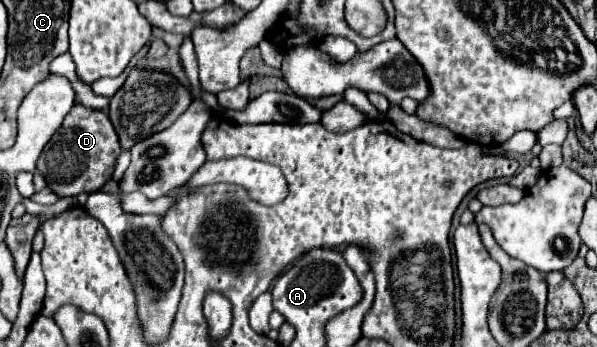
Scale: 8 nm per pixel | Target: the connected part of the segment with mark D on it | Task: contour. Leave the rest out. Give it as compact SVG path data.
M75 105L67 113L63 125L55 131L53 139L45 145L37 163L37 171L45 177L47 187L53 189L59 197L95 193L113 177L119 153L121 145L109 121L109 115L99 109L87 109L83 105Z

